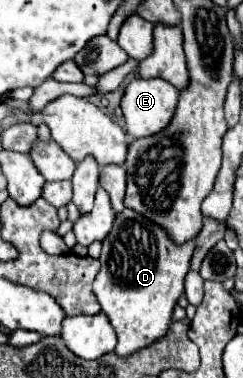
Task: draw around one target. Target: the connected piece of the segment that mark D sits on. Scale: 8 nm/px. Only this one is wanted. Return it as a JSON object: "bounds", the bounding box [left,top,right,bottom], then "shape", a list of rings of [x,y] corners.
{"bounds":[93,209,195,355],"shape":[[[123,209],[115,215],[113,229],[103,239],[103,251],[99,257],[101,271],[95,277],[93,293],[117,333],[117,355],[131,355],[163,337],[171,323],[173,307],[183,295],[183,279],[189,271],[193,249],[195,237],[185,243],[175,243],[161,225],[145,219],[133,209]]]}

